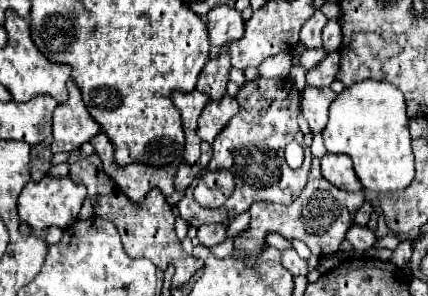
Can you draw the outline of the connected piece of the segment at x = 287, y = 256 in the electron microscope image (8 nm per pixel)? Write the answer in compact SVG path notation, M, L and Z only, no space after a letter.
M294 248L282 252L282 266L284 266L286 270L290 270L294 276L298 276L298 274L306 276L306 274L308 274L308 264L296 254Z

